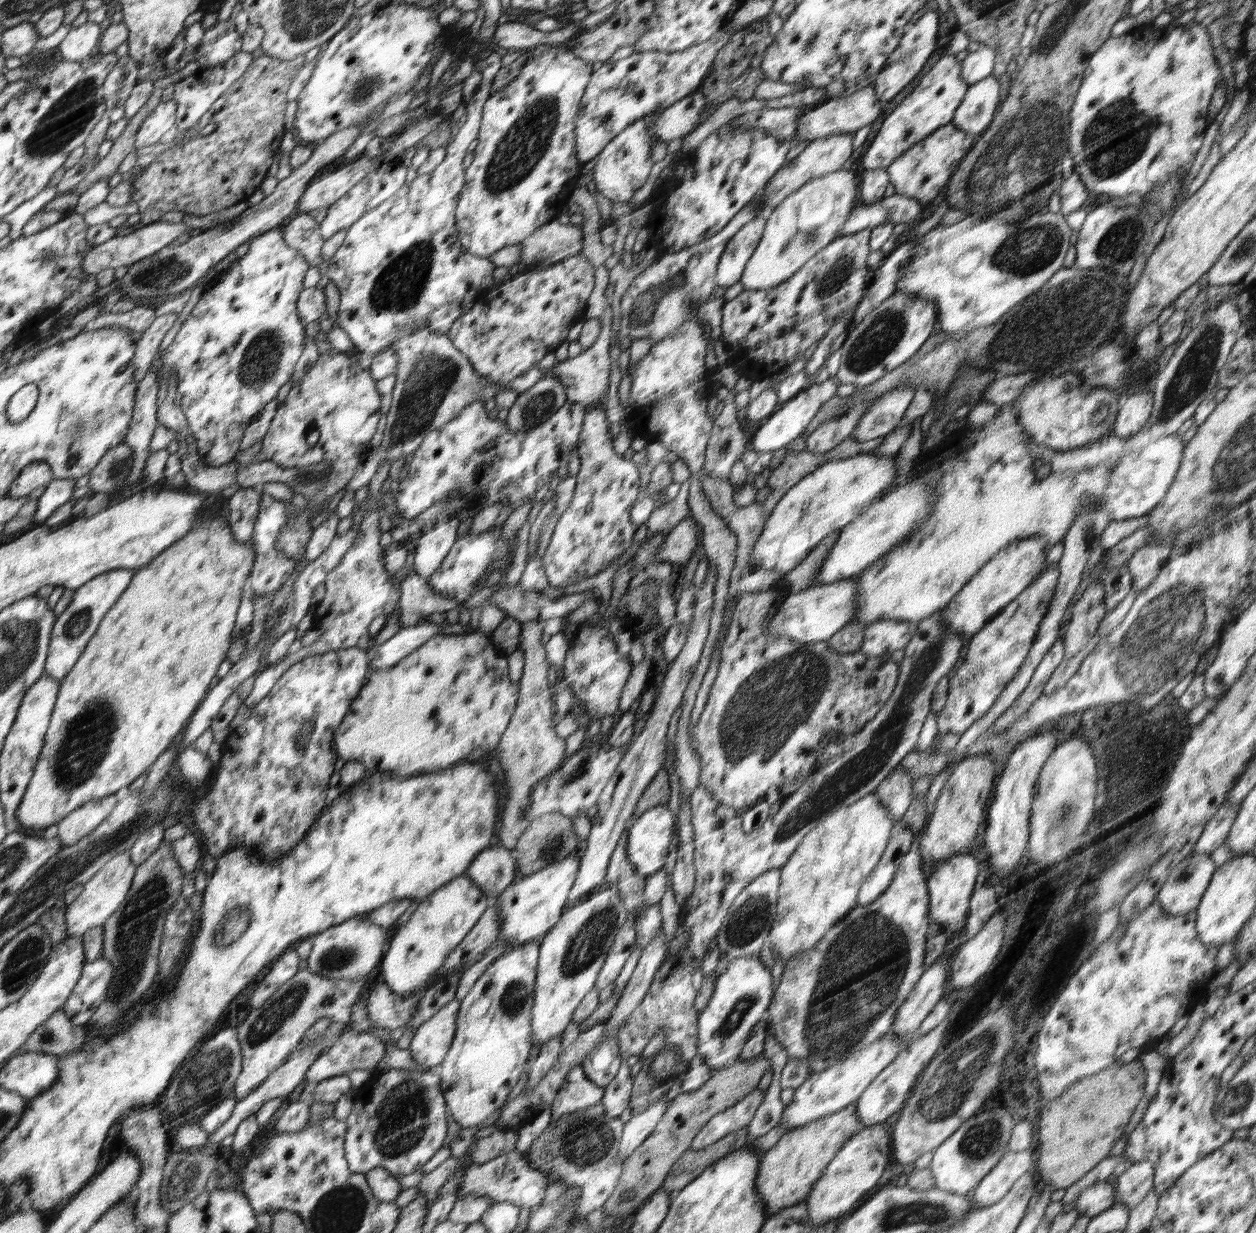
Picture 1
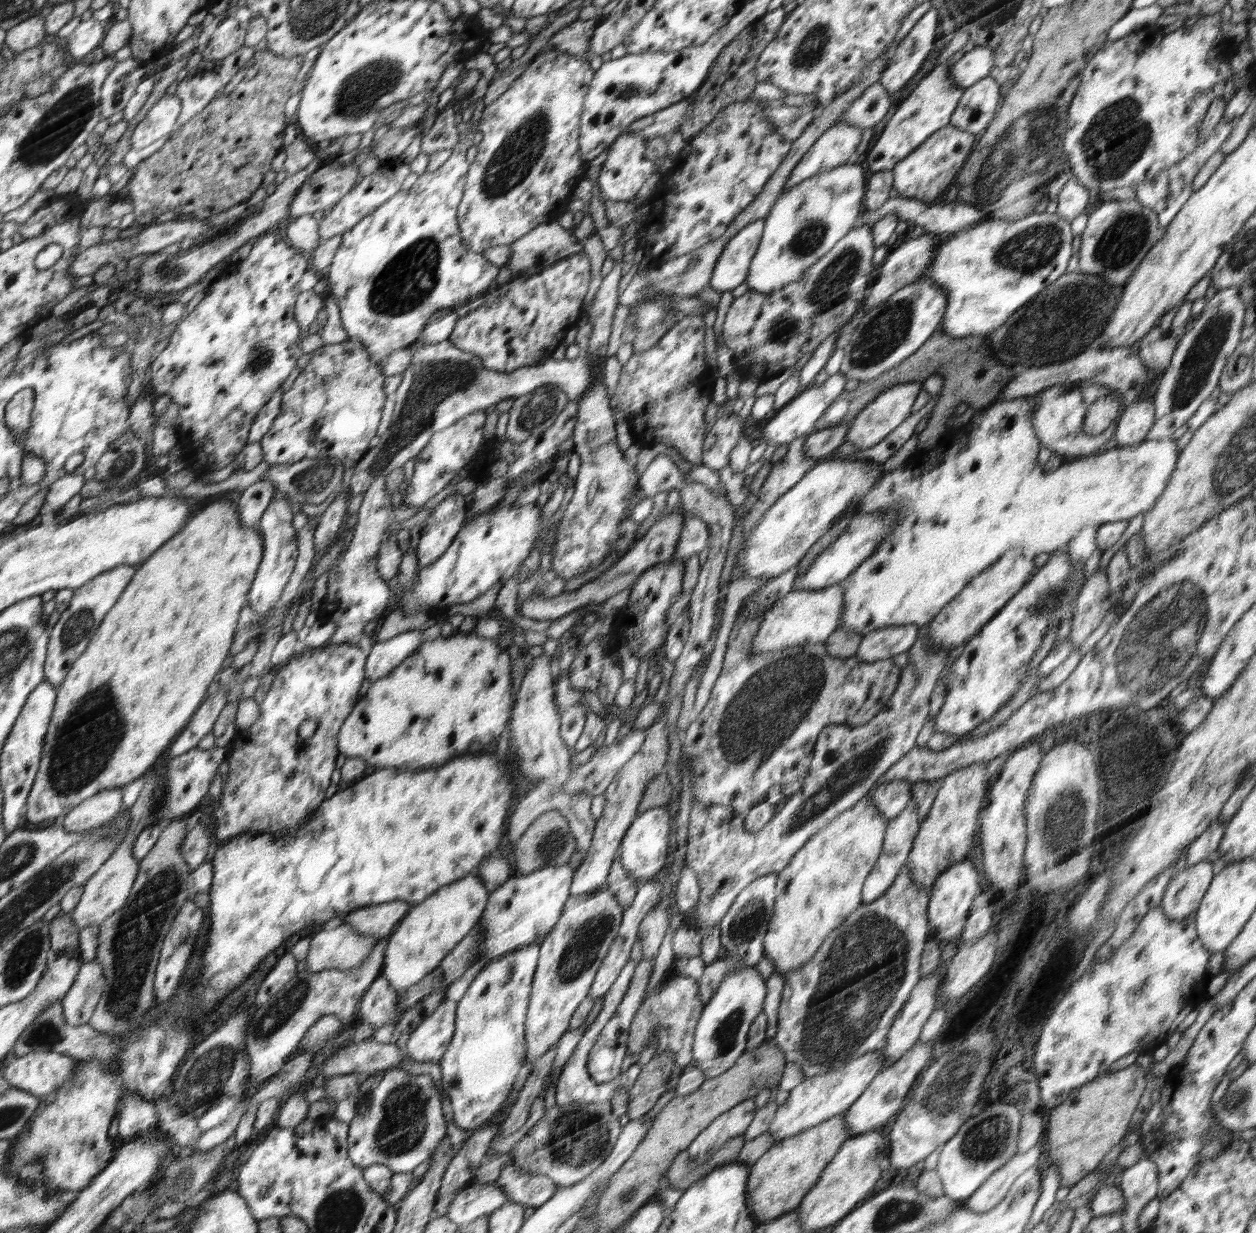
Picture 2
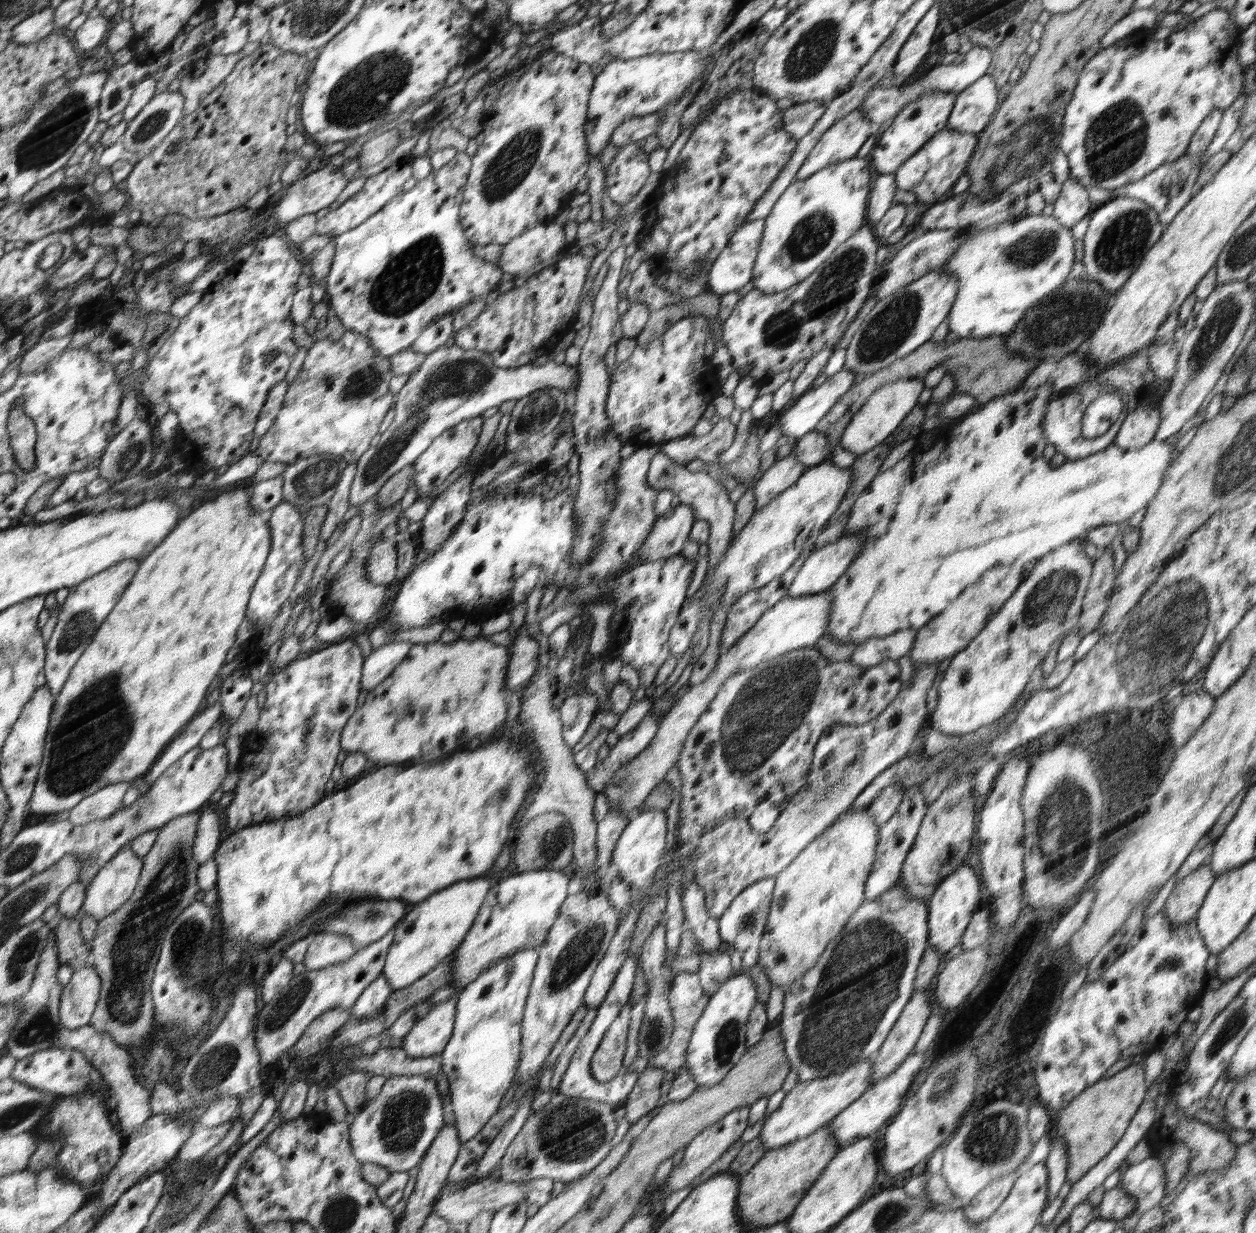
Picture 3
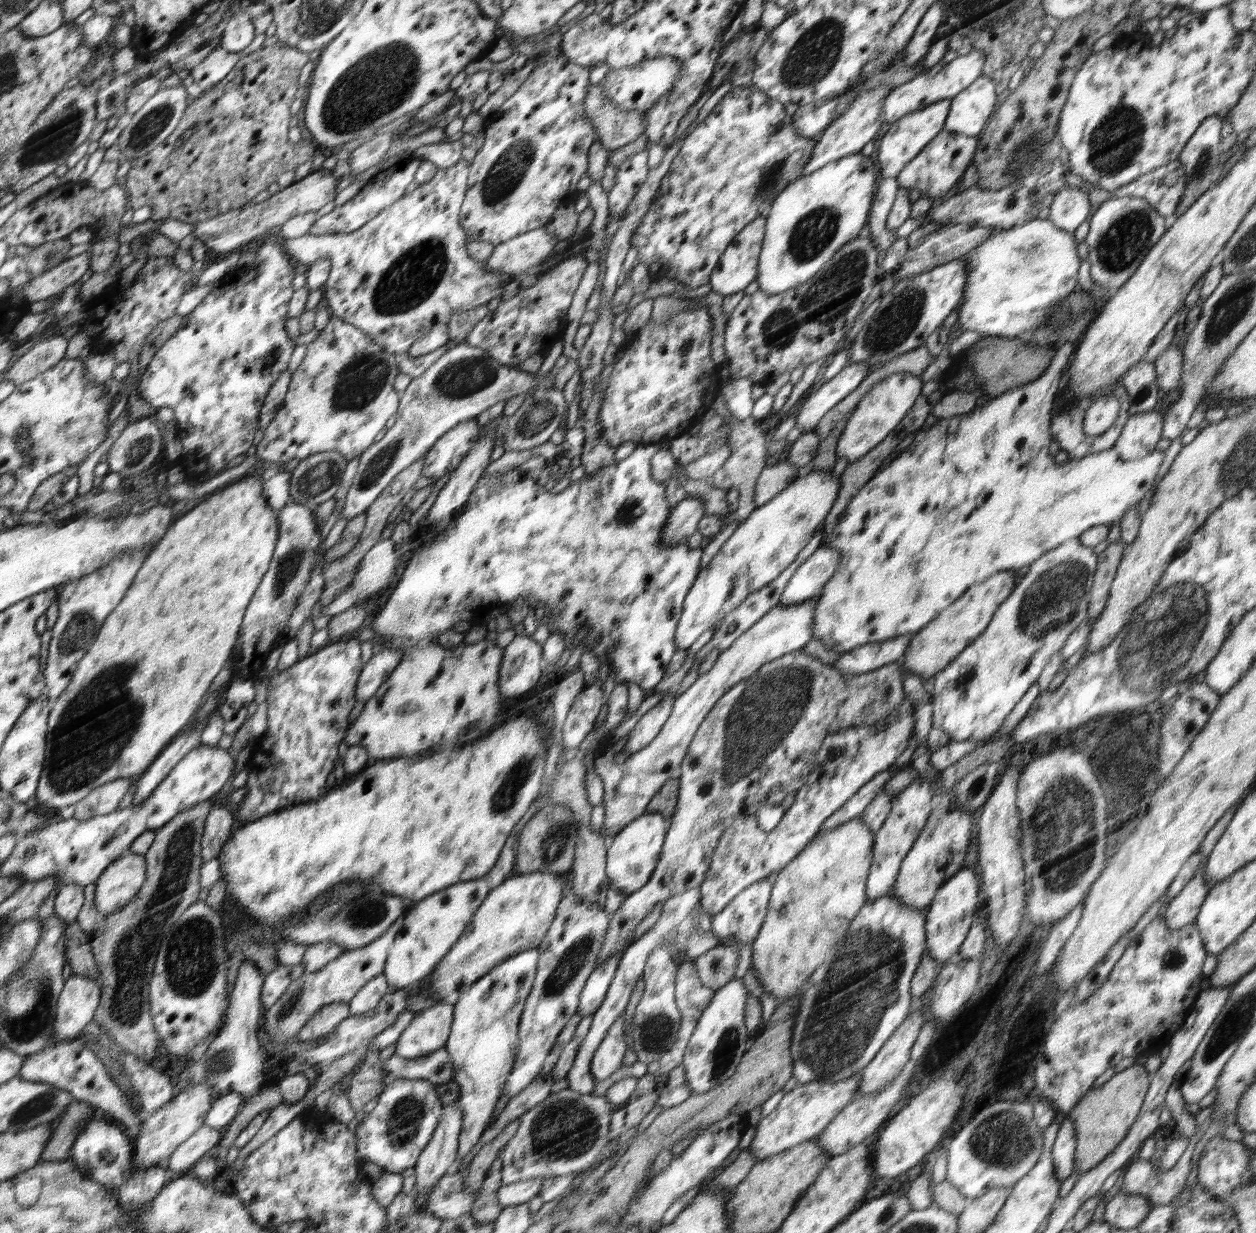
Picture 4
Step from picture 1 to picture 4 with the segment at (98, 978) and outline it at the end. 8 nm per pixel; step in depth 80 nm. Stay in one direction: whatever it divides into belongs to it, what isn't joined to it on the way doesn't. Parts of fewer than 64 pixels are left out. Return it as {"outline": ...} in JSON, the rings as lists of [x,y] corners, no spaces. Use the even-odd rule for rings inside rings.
{"outline":[[[73,974],[66,982],[57,1001],[54,1032],[55,1044],[74,1040],[93,1020],[101,999],[99,982]]]}

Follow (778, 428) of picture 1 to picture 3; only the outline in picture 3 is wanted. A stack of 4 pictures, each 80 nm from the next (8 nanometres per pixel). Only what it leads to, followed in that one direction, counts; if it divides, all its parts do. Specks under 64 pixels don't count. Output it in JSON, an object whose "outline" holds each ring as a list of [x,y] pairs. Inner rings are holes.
{"outline":[[[840,370],[818,388],[811,388],[800,396],[777,423],[782,436],[792,437],[794,440],[813,432],[820,420],[830,412],[840,398],[854,386],[858,373]]]}

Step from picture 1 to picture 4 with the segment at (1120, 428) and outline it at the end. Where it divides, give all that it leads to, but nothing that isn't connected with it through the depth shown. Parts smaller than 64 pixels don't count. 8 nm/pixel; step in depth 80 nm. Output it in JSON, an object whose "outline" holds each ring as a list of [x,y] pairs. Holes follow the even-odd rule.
{"outline":[[[1155,411],[1131,415],[1114,448],[1123,459],[1139,459],[1150,454],[1162,439],[1163,421]]]}

